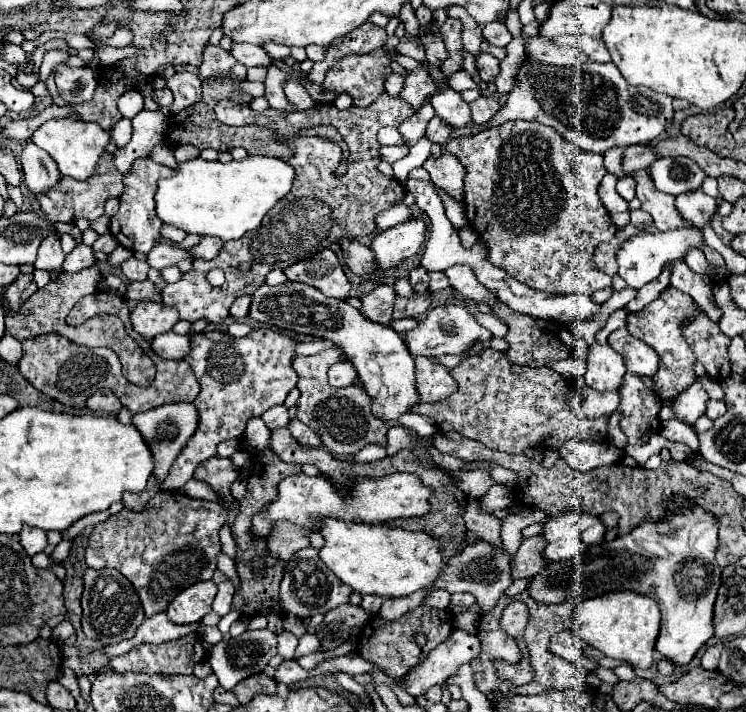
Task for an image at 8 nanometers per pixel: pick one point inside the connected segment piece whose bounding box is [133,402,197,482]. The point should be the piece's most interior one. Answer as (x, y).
(165, 429)

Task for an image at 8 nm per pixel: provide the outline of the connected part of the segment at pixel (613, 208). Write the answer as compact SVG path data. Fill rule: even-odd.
M607 172L599 184L599 198L607 208L607 212L629 212L629 204L617 194L615 184L617 184L617 176Z

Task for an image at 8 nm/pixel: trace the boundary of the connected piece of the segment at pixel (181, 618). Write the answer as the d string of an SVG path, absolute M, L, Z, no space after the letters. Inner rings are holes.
M207 580L207 582L197 582L189 588L185 588L177 598L167 608L167 616L173 624L193 624L201 622L205 614L211 612L213 598L217 594L217 586Z

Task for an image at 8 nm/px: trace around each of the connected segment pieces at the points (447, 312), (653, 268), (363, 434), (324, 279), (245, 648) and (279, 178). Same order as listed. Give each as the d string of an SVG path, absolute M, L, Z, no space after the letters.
M453 304L453 306L437 306L429 310L425 318L421 318L415 330L405 332L405 346L413 356L439 358L443 354L465 354L467 350L471 350L475 342L489 342L491 338L493 334L487 328L483 328L465 306Z
M679 228L679 230L671 230L671 232L643 232L643 234L637 234L633 238L627 238L623 244L621 244L621 250L617 250L617 266L619 266L619 276L627 282L629 288L635 288L639 290L641 286L645 286L647 282L655 280L665 262L669 260L681 260L689 248L699 248L703 246L703 234L701 230L697 228Z
M337 348L323 350L315 356L295 356L293 366L297 366L299 382L297 388L301 392L297 404L297 418L317 432L323 446L337 456L355 456L367 444L387 446L387 422L375 418L371 414L369 396L363 388L333 388L327 382L327 370L335 362L341 360Z
M323 250L321 254L301 260L285 270L287 278L293 282L309 284L321 290L325 296L345 300L351 294L351 282L347 280L343 266L333 250Z
M251 630L251 632L243 632L237 638L225 638L225 640L217 642L209 652L209 664L219 678L219 684L225 690L233 690L243 678L249 678L253 674L261 674L275 654L277 654L275 632L271 632L271 630Z
M247 156L237 162L209 162L203 158L177 162L173 178L157 182L155 210L163 224L175 226L187 234L215 236L223 242L237 240L245 232L257 228L267 214L293 186L295 170L279 160L267 156Z

